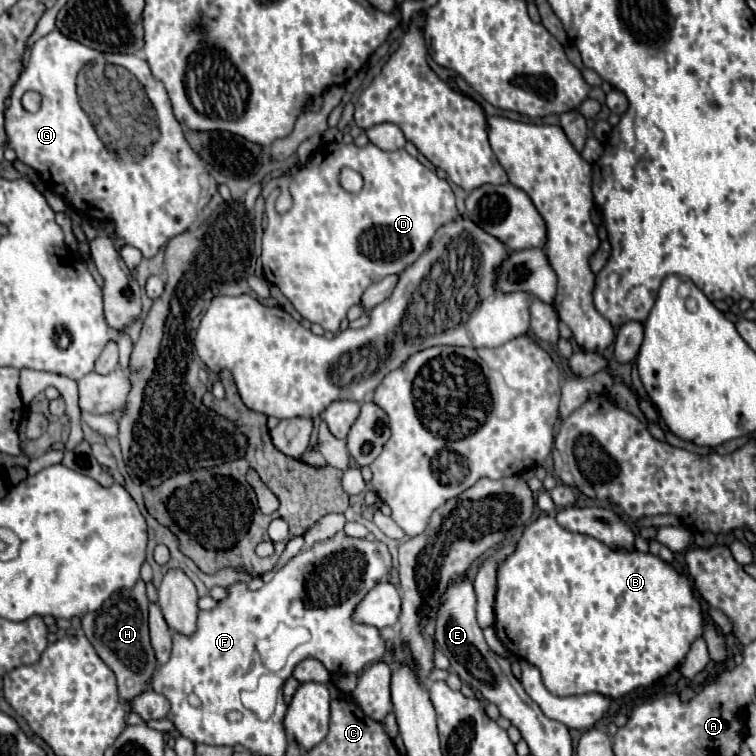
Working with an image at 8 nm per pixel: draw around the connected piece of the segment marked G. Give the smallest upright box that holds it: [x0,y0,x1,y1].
[6,30,218,258]

